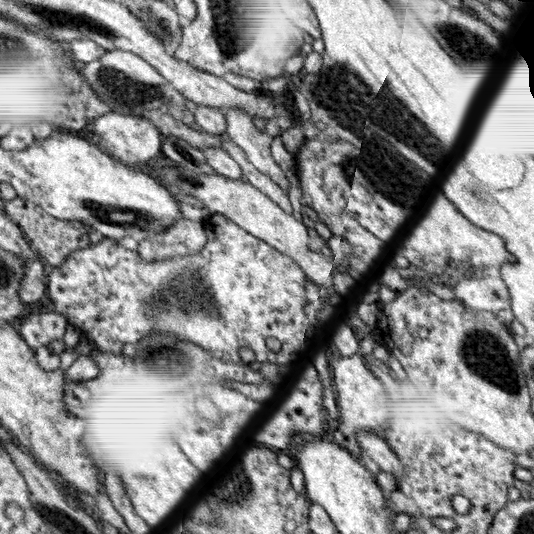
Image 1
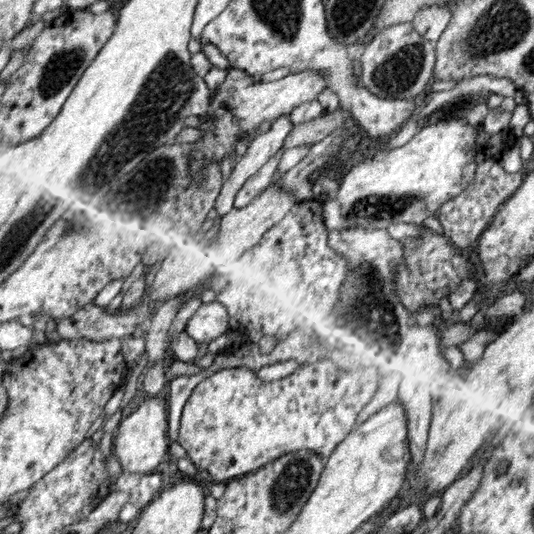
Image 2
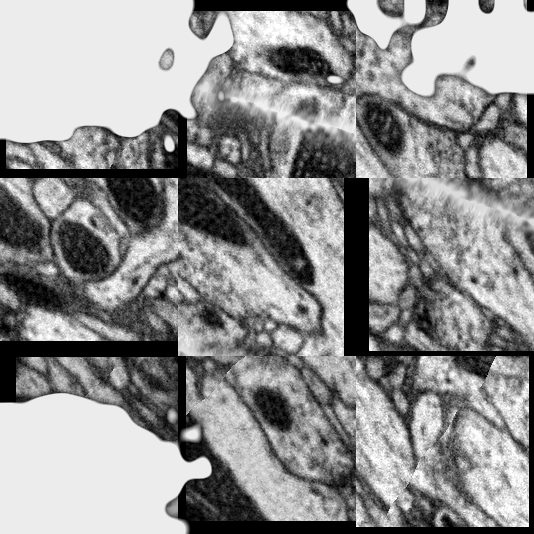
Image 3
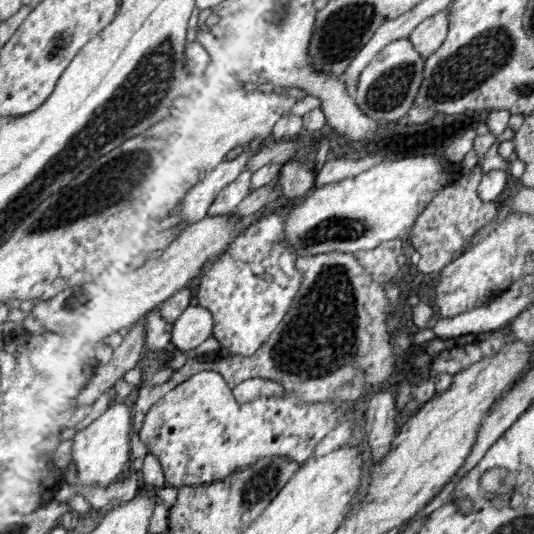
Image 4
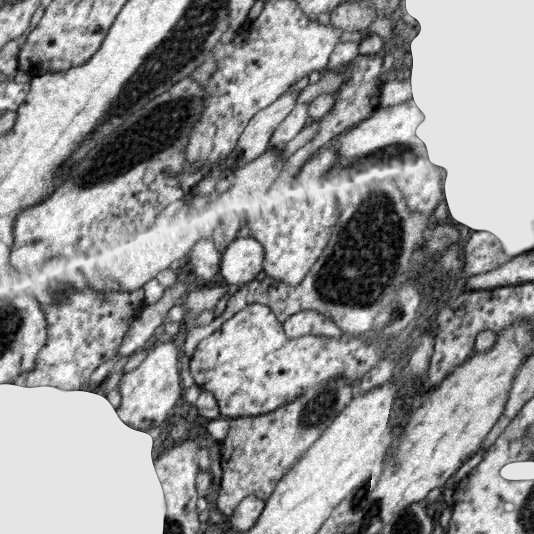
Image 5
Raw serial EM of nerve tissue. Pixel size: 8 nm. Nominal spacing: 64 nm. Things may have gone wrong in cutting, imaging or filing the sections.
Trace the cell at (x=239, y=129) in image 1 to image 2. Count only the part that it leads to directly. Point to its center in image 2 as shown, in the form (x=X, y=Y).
(x=262, y=145)

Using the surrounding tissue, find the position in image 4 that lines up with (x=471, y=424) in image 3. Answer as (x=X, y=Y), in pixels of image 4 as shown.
(x=355, y=449)

